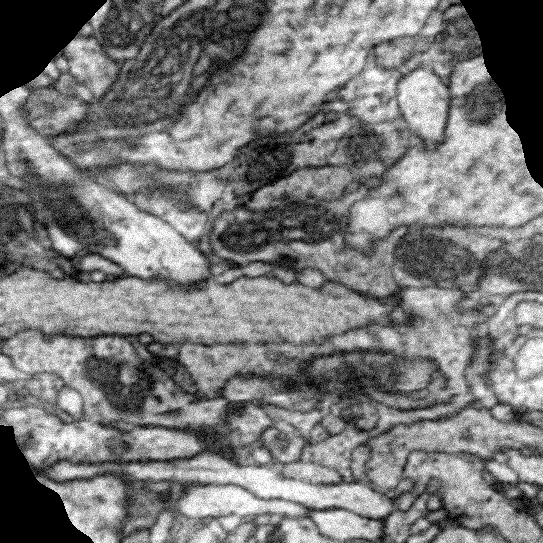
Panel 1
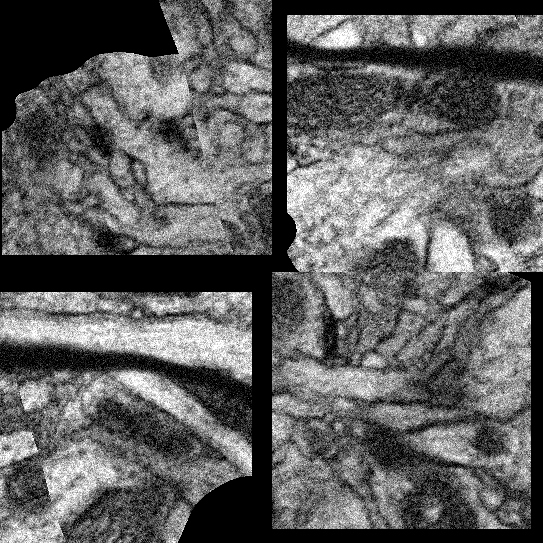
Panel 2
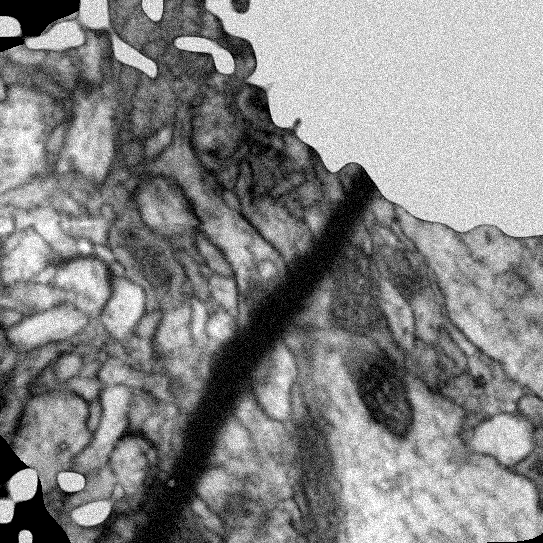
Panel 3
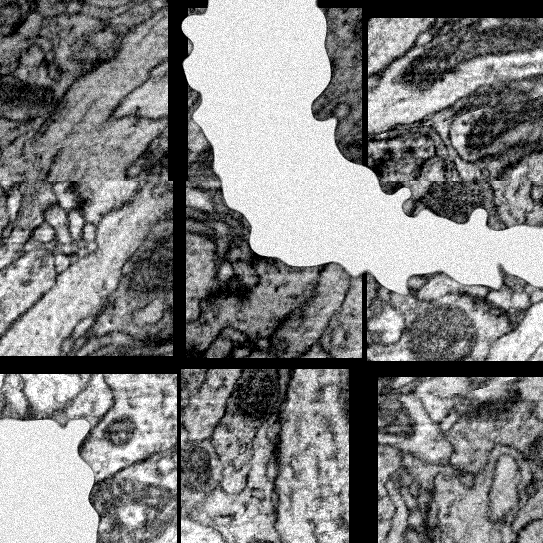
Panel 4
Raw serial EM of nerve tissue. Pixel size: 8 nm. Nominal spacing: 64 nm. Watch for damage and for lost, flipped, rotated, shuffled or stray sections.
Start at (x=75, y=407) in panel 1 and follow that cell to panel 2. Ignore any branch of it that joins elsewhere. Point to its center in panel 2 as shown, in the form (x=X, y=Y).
(x=491, y=497)

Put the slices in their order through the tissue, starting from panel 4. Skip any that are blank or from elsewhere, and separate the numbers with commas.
4, 2, 1, 3

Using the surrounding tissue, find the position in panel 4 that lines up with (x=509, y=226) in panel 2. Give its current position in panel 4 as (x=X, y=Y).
(x=208, y=479)

